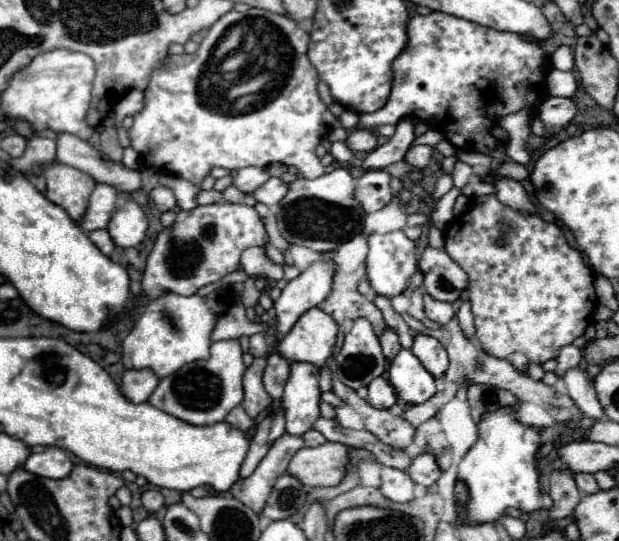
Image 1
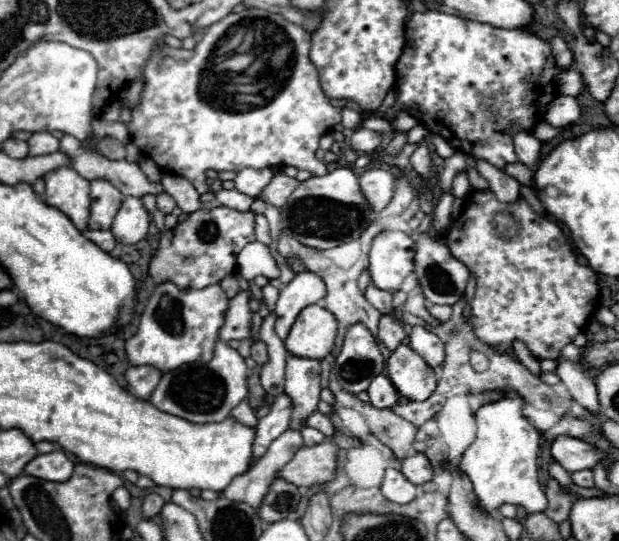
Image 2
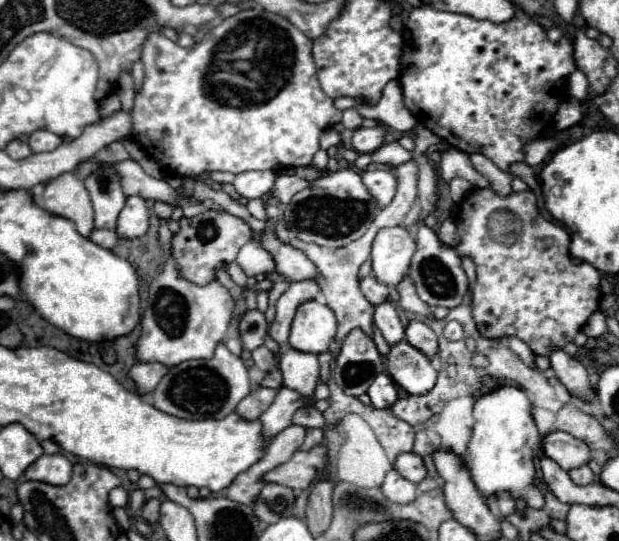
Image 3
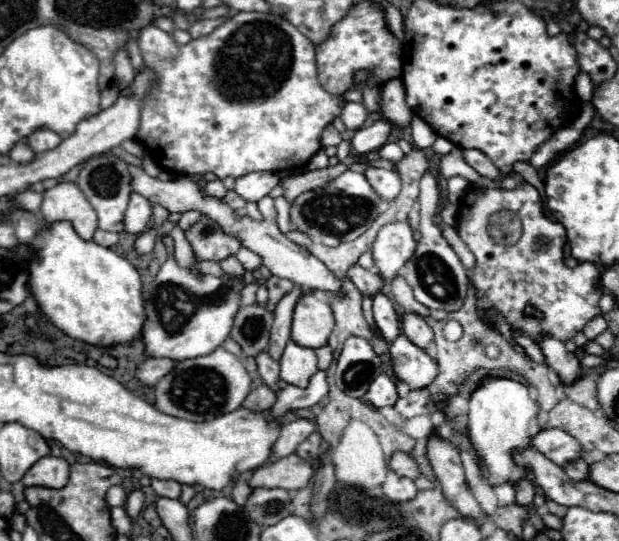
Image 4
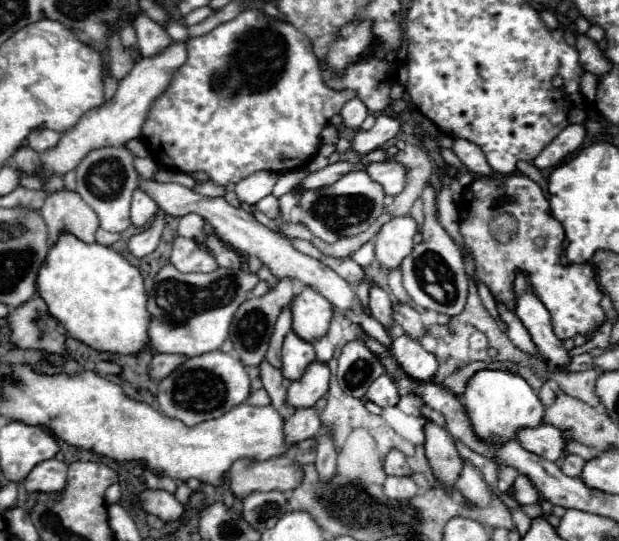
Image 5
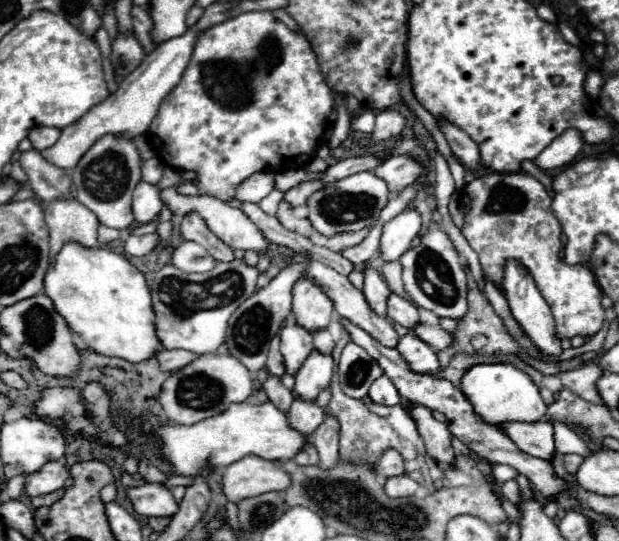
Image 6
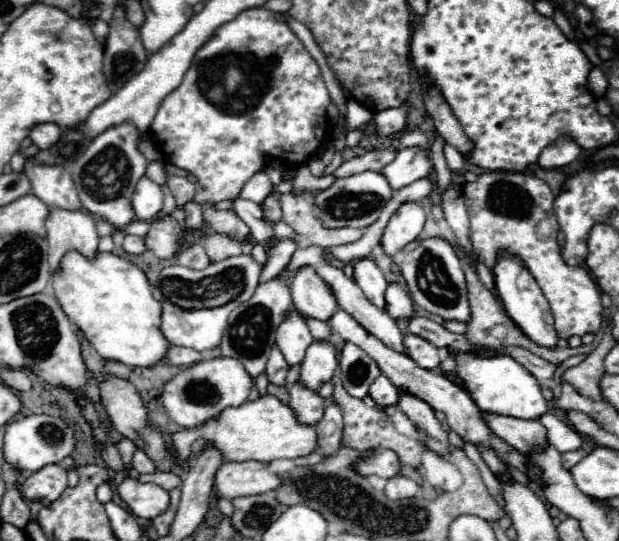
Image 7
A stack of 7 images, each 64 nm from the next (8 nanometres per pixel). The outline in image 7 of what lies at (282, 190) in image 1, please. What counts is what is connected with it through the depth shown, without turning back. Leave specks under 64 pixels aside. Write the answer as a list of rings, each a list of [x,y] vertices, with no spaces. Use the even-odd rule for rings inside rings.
[[[376,148],[376,150],[366,152],[364,156],[358,156],[358,158],[352,158],[348,162],[342,162],[342,166],[334,170],[334,176],[336,178],[344,178],[344,176],[366,172],[366,170],[380,172],[394,158],[396,158],[396,150],[394,148]]]

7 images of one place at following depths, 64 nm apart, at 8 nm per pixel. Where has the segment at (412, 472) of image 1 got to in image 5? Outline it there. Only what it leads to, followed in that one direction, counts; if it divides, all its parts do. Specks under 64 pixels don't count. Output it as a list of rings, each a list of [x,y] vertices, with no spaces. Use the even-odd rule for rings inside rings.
[[[390,450],[384,458],[384,472],[388,476],[410,476],[410,468],[406,462],[406,456],[400,450]]]

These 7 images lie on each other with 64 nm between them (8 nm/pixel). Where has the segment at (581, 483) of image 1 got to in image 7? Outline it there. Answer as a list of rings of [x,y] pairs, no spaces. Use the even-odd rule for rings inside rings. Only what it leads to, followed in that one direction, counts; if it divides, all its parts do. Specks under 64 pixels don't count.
[[[580,448],[580,450],[572,450],[572,452],[564,452],[562,454],[562,466],[566,468],[566,470],[570,470],[574,464],[578,464],[582,458],[584,458],[584,450]]]

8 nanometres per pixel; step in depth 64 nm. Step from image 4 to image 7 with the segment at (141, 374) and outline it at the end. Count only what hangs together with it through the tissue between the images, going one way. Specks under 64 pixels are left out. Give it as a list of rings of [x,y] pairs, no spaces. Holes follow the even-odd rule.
[[[172,346],[168,350],[168,358],[166,358],[166,362],[174,364],[174,366],[192,366],[200,360],[202,360],[200,352],[192,350],[192,348],[184,348],[184,346]]]

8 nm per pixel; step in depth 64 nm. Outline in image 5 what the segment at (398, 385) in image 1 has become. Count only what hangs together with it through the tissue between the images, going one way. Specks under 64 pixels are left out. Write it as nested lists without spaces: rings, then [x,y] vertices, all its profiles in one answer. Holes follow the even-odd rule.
[[[400,336],[392,342],[392,352],[400,364],[400,368],[414,380],[432,380],[438,370],[438,360],[434,354],[424,350],[424,346],[410,338]]]

